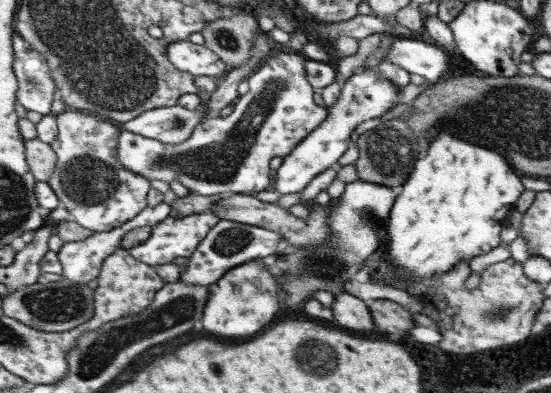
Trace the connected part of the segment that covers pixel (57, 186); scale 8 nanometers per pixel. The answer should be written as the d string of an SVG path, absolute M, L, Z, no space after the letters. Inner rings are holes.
M65 109L56 116L56 130L57 137L55 141L51 142L50 148L55 152L56 162L49 176L49 179L46 181L47 185L53 190L53 193L57 196L58 203L60 206L64 207L68 211L69 218L75 221L77 225L85 227L85 229L90 229L94 232L106 232L110 229L119 227L123 225L126 221L133 219L140 211L147 205L145 200L145 194L149 191L149 180L144 177L138 176L135 172L130 172L128 169L125 169L121 164L118 164L118 157L116 156L116 146L117 139L119 138L120 129L117 127L117 123L108 121L107 119L101 119L93 114L87 112L81 112L75 109Z

